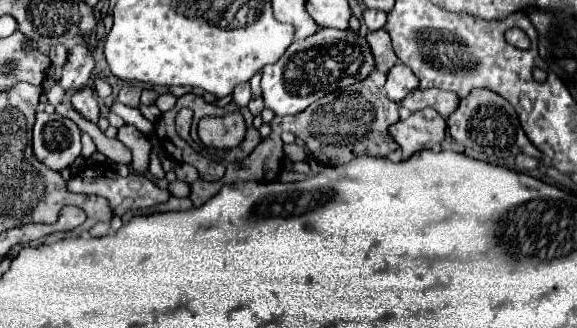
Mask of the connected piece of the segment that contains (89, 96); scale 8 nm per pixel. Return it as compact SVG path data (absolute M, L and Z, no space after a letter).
M85 86L85 88L77 90L77 92L73 92L71 98L69 98L69 102L87 120L97 122L97 118L99 118L99 104L97 104L97 98L95 98L95 92L93 92L91 86Z

